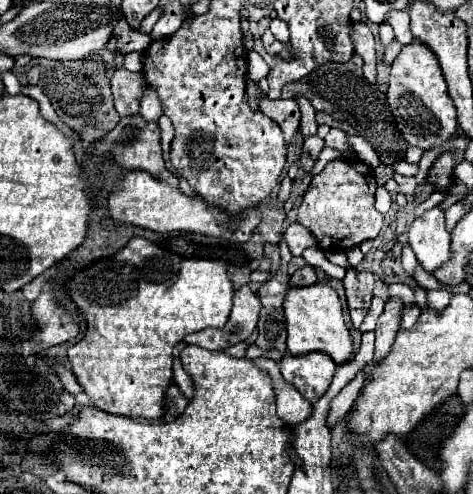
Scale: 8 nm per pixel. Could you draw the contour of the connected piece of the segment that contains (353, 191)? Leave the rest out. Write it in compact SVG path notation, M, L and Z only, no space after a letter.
M333 160L313 176L299 206L297 222L315 234L317 246L325 252L349 250L363 240L373 240L383 226L383 214L375 210L375 188L377 182L371 168L355 168L349 162Z

